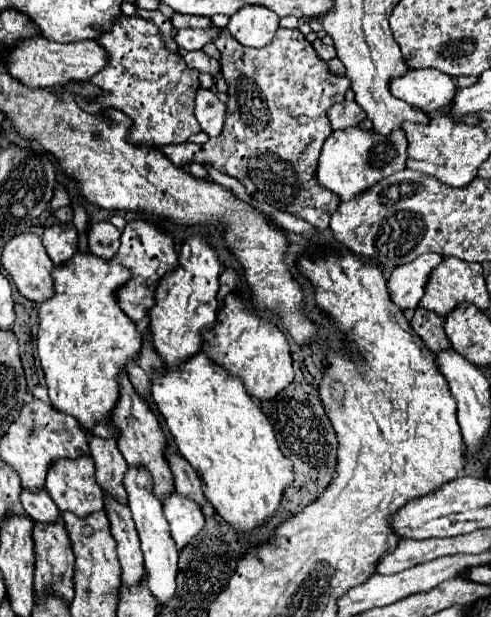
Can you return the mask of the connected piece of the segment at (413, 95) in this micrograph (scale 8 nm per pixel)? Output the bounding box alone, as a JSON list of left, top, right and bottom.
[391,69,459,113]

